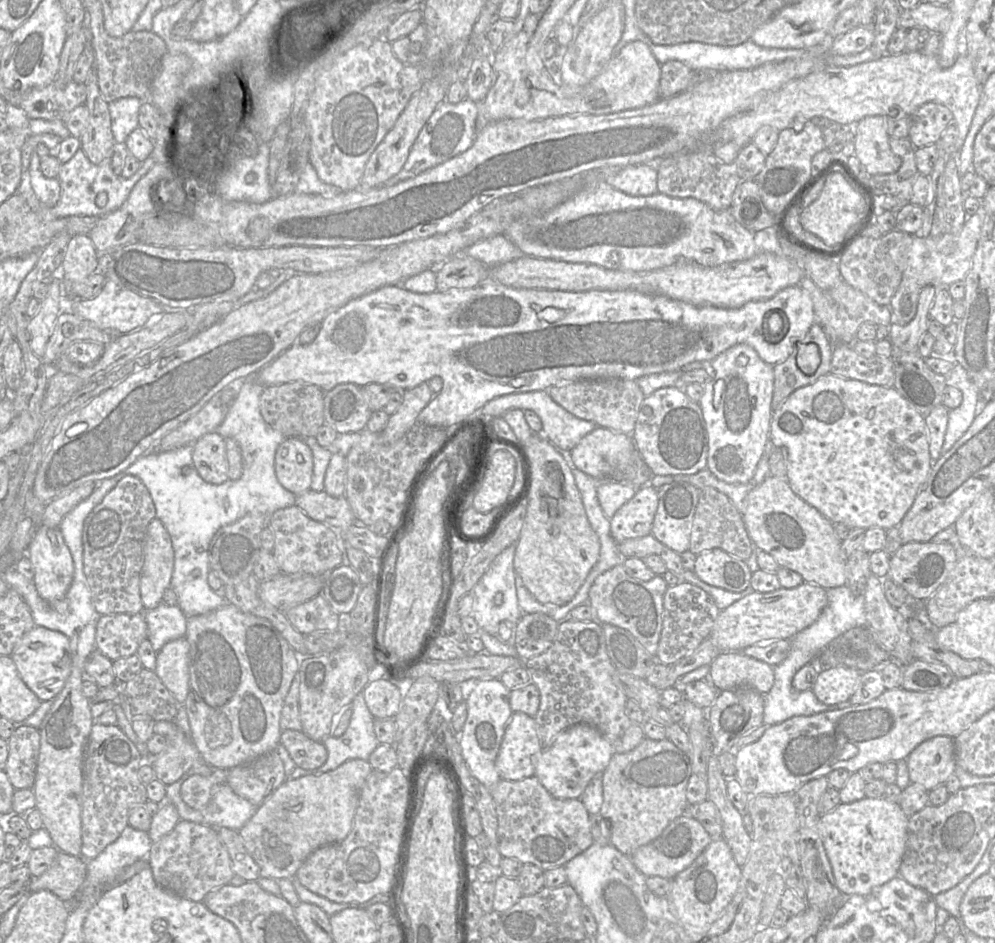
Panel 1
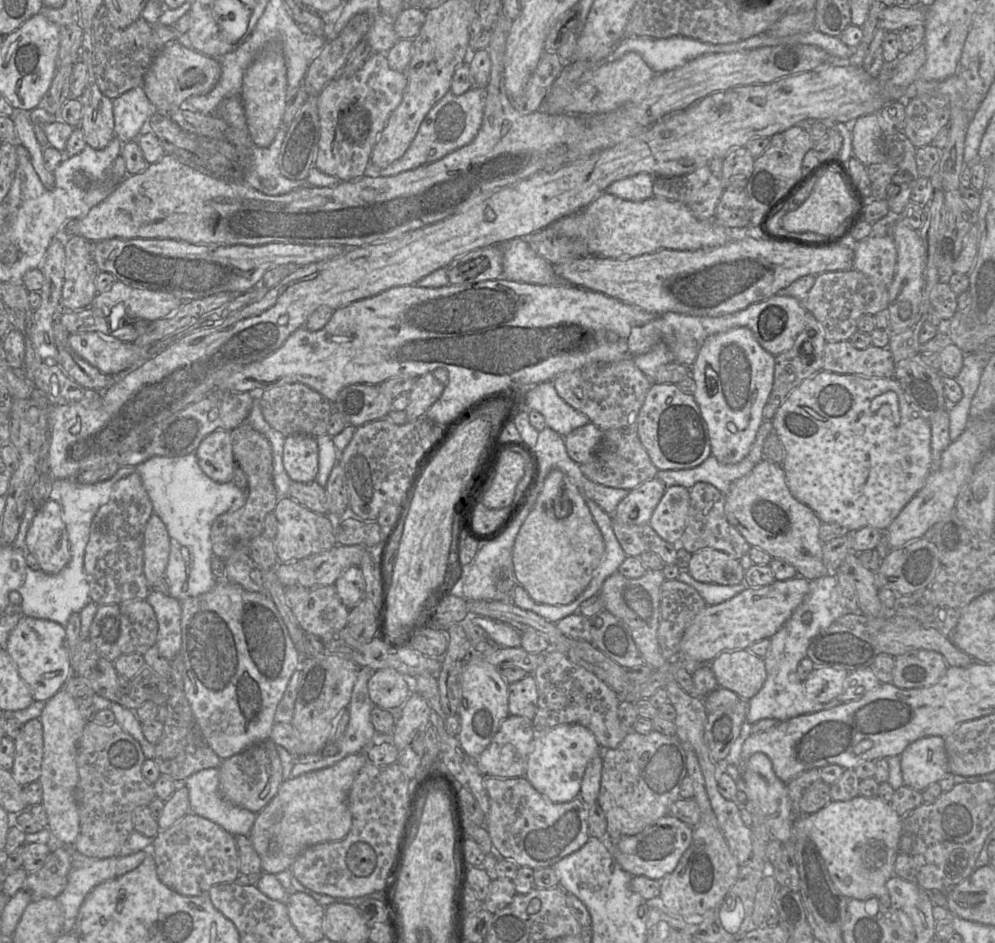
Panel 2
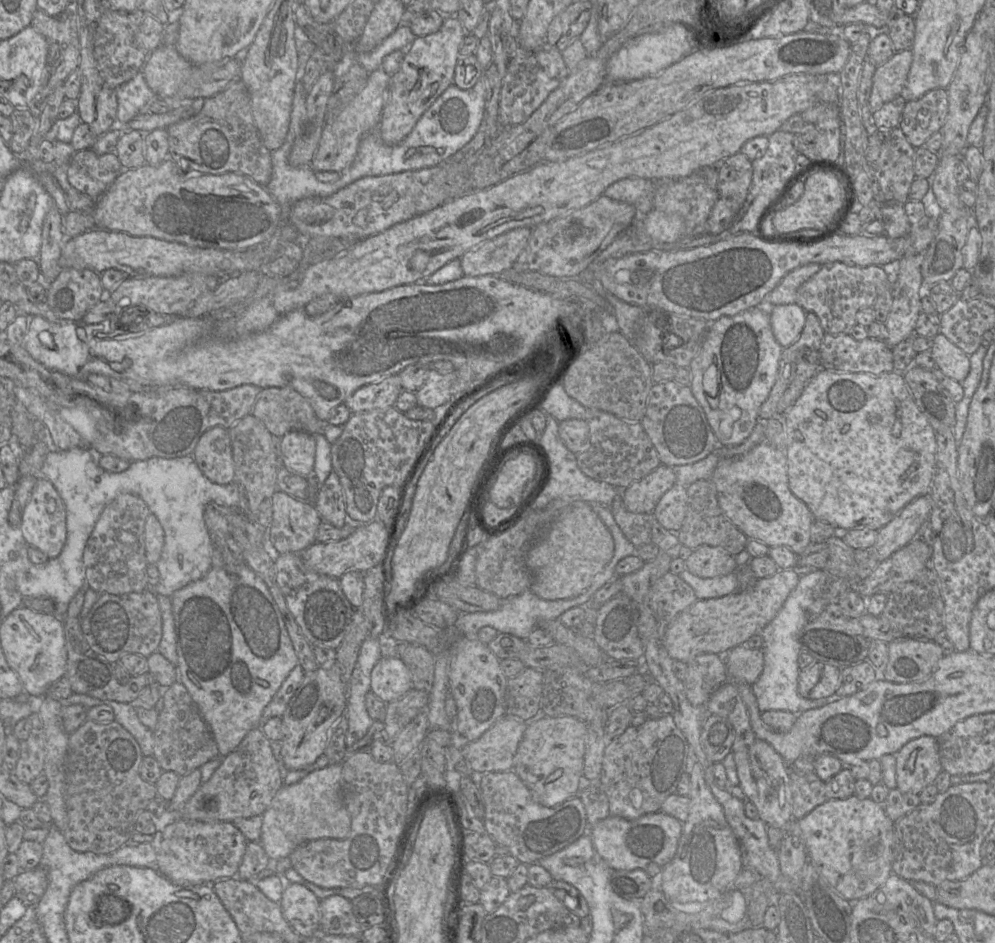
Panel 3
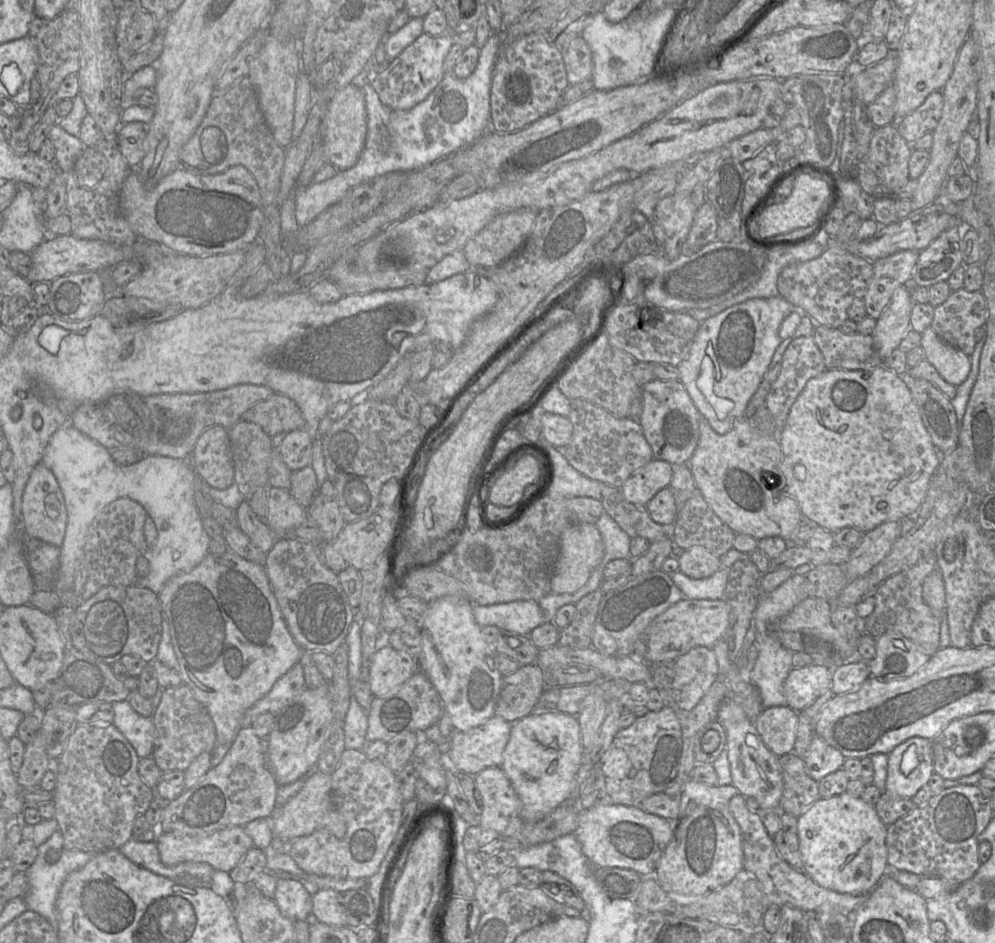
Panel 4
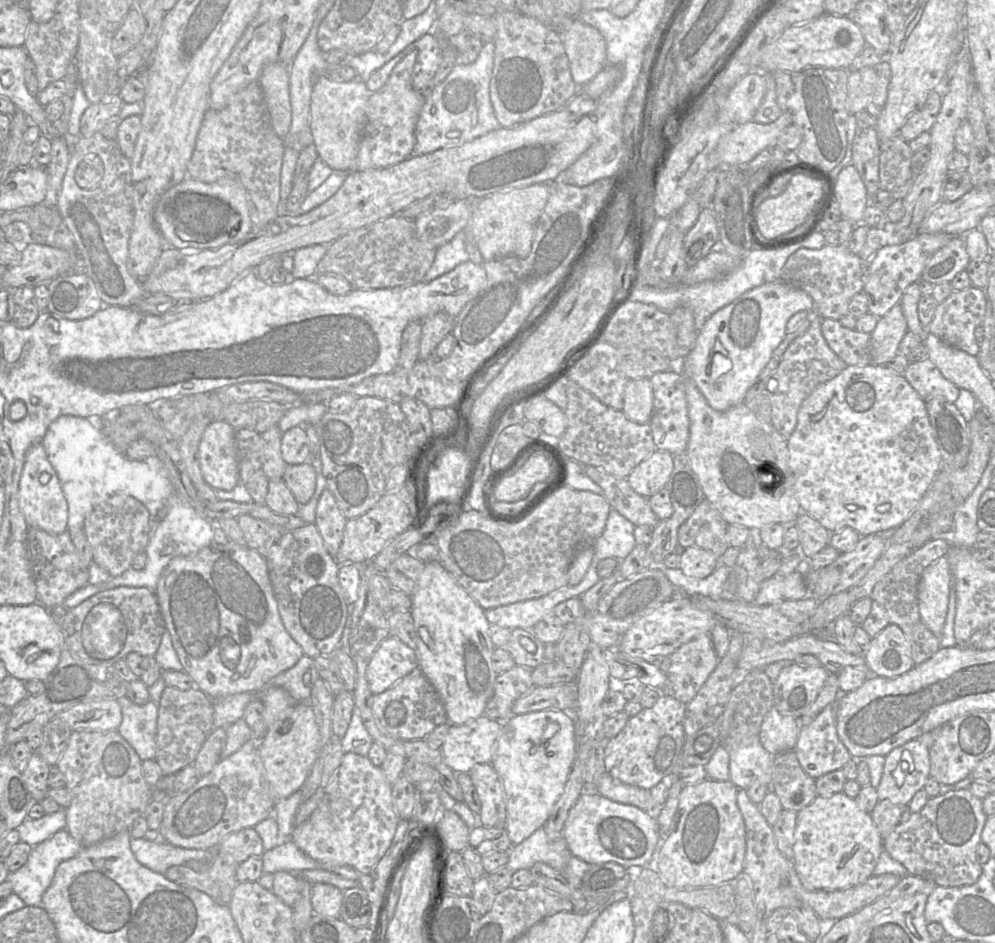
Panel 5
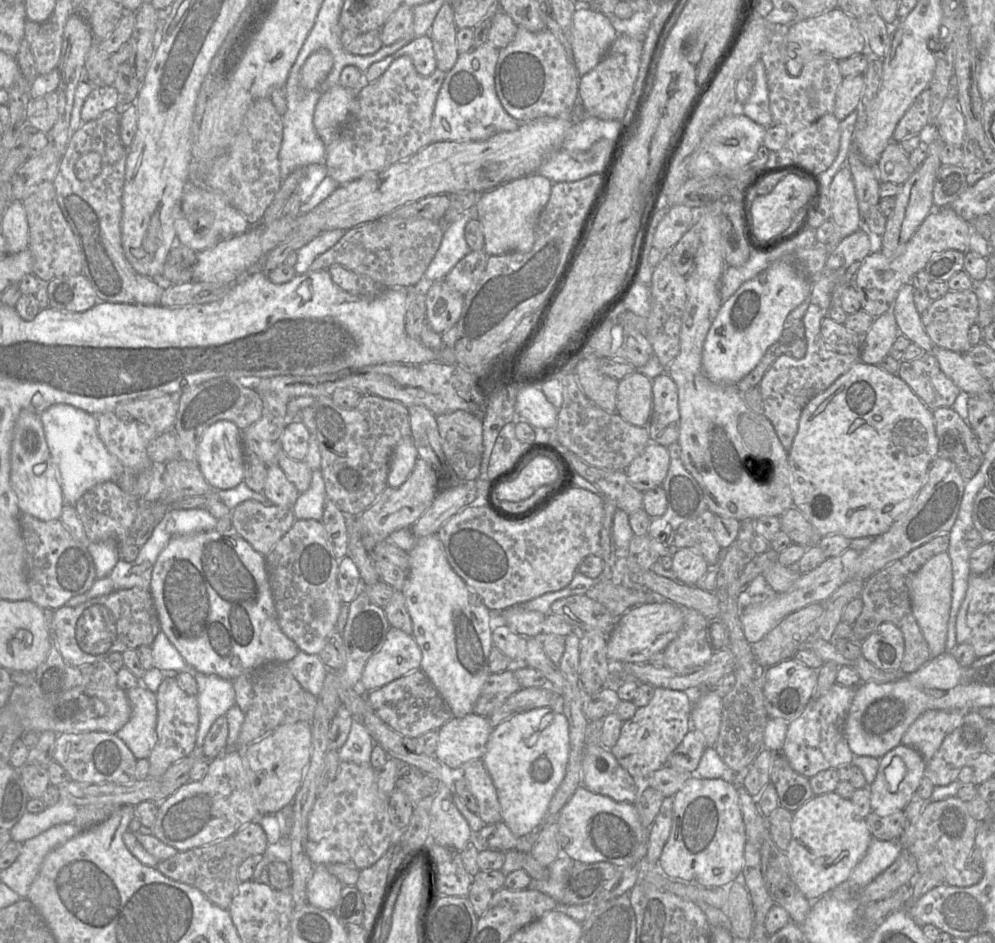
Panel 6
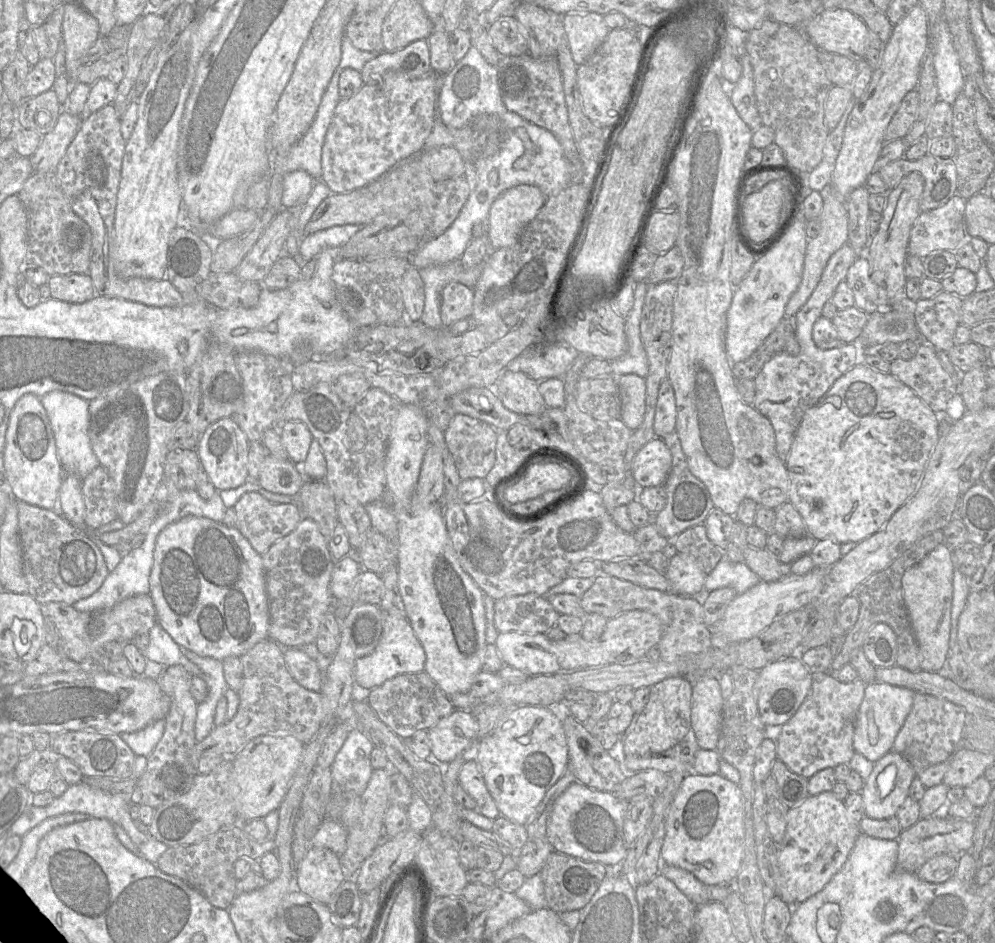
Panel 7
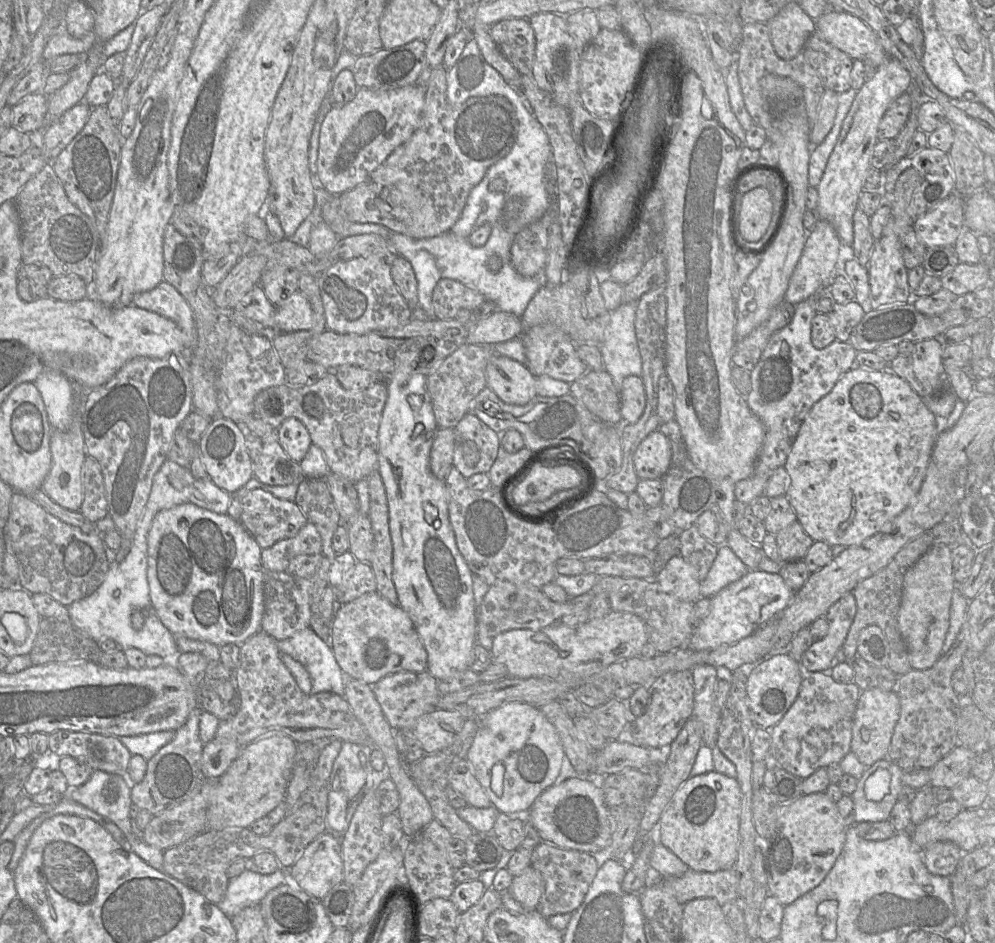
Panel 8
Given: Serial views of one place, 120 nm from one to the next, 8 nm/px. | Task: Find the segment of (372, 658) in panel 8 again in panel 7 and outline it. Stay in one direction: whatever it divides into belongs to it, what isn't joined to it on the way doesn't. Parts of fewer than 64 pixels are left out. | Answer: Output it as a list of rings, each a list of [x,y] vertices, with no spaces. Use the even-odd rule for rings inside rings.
[[[384,613],[383,632],[374,651],[359,658],[354,667],[354,681],[373,689],[395,676],[424,671],[426,655],[407,618]]]

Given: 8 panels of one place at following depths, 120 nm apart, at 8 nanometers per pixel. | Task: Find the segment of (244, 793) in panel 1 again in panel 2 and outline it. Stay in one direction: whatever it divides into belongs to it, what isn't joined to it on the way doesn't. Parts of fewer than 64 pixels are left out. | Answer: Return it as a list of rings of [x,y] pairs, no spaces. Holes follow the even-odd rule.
[[[271,739],[255,743],[245,750],[222,761],[219,767],[219,790],[228,802],[259,813],[277,794],[283,782],[282,765]]]

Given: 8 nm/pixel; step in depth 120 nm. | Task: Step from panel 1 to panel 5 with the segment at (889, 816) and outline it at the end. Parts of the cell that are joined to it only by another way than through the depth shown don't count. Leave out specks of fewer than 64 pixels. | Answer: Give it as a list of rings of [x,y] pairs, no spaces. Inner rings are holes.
[[[842,792],[830,797],[817,797],[797,813],[794,834],[795,870],[803,884],[814,890],[842,890],[865,882],[873,875],[881,852],[884,850],[880,832],[875,826],[871,813],[860,809],[855,799]]]

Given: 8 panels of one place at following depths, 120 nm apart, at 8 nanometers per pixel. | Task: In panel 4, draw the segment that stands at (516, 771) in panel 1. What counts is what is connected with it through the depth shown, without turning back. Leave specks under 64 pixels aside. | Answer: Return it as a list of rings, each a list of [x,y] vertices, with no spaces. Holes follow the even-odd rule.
[[[493,715],[490,719],[488,719],[484,724],[471,728],[467,731],[456,731],[454,730],[453,735],[451,737],[445,737],[445,738],[450,738],[449,739],[449,748],[447,751],[447,756],[449,761],[452,763],[452,765],[459,771],[464,772],[466,774],[469,774],[471,776],[475,776],[477,773],[479,773],[480,771],[482,771],[485,768],[488,767],[493,767],[493,766],[497,766],[500,767],[503,761],[503,751],[508,743],[509,737],[510,737],[510,731],[511,731],[511,723],[507,722],[506,720],[504,720],[502,717],[500,716],[496,716]]]

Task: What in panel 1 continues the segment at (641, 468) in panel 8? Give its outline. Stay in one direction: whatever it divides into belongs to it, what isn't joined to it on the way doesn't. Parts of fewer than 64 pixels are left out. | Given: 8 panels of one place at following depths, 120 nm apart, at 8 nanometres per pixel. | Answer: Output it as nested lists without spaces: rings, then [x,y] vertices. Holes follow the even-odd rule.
[[[647,484],[622,505],[610,519],[611,535],[617,544],[651,534],[658,508],[658,490]]]

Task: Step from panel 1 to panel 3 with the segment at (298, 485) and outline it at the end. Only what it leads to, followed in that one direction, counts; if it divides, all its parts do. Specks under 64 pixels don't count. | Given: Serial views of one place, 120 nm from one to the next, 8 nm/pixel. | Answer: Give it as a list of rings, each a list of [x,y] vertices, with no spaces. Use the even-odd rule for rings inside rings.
[[[290,431],[282,437],[283,465],[292,473],[307,477],[314,470],[316,442],[313,434]]]

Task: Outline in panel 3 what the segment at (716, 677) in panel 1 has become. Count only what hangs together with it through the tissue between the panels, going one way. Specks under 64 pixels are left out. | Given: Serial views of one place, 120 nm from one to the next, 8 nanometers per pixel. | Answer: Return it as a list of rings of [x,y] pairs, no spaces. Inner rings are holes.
[[[739,645],[724,655],[724,662],[731,681],[753,685],[763,671],[764,655],[762,649]]]

